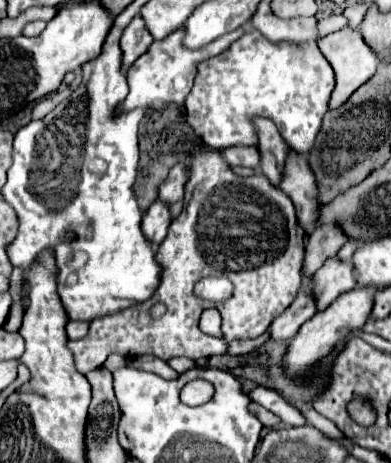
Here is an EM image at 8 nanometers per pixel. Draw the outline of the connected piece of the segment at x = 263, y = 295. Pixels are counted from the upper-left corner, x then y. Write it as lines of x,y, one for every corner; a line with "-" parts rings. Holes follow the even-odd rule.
190,142
186,156
194,158
194,168
190,180
186,184
184,210
172,220
168,228
168,236
158,246
158,262
162,264
162,282
152,296
152,302
164,302
168,312
156,320
150,318
150,306
134,304
116,314
94,318
90,322
90,330
80,340
68,340
68,350
74,354
74,364
80,374
88,374
104,364
104,360
116,352
124,358
132,358
138,354
152,354
162,360
172,360
178,356
184,358
210,358
228,354
228,346
232,340
254,340
262,336
272,324
274,316
282,314
294,300
296,290
302,280
302,256
304,256
304,230
296,222
292,200
280,190
274,188
264,174
254,174
248,178
236,176
220,152
206,152
200,146
-
204,276
228,276
234,282
232,298
224,302
208,302
200,300
192,294
196,280
-
206,308
216,308
222,314
222,338
208,336
200,332
198,320

